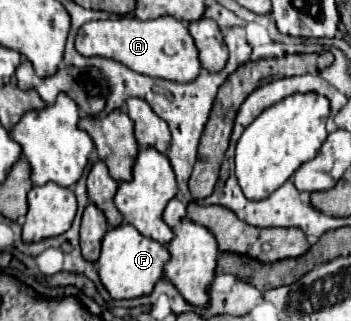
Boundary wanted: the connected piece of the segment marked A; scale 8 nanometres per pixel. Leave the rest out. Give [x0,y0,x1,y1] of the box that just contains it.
[76,16,200,82]

